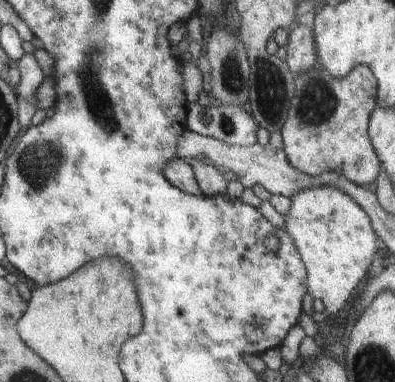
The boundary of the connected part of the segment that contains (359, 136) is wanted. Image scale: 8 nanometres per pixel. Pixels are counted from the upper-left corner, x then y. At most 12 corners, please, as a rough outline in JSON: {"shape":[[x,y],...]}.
{"shape":[[310,28],[288,34],[288,164],[374,183],[377,82],[332,78]]}

